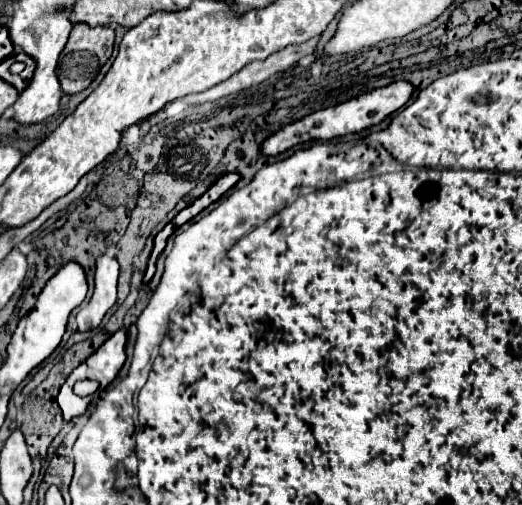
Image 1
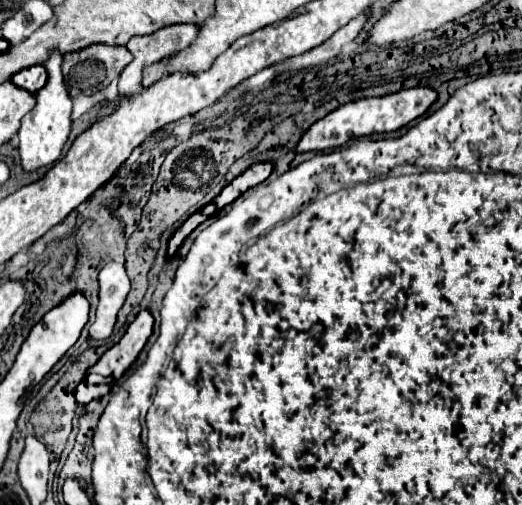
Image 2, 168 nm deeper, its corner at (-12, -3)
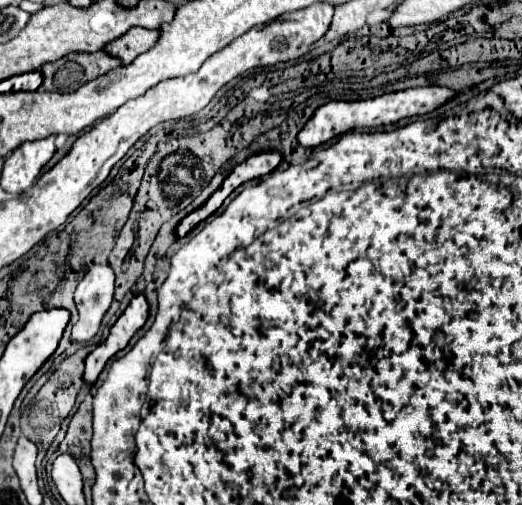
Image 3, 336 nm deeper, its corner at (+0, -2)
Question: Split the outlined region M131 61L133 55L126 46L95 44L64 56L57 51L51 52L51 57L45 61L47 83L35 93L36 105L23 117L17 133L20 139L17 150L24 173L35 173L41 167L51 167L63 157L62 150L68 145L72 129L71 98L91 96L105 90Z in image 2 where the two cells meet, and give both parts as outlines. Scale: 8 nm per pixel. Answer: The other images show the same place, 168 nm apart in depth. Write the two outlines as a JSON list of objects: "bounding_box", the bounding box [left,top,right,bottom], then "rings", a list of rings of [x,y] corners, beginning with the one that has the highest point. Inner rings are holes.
[{"bounding_box":[61,45,133,98],"rings":[[[89,45],[80,51],[64,54],[61,67],[63,81],[67,85],[66,89],[71,98],[79,95],[91,96],[105,90],[114,79],[121,75],[120,73],[131,61],[133,61],[133,55],[126,46]]]},{"bounding_box":[19,52,72,173],"rings":[[[51,52],[51,57],[45,61],[48,80],[46,85],[35,93],[36,105],[32,111],[23,117],[19,137],[19,161],[24,173],[35,173],[41,167],[51,167],[63,157],[62,150],[69,142],[69,135],[72,129],[72,101],[66,89],[67,85],[63,81],[62,75],[63,56],[60,52]]]}]

